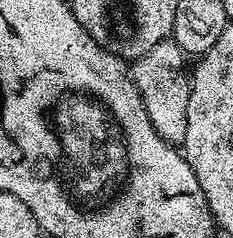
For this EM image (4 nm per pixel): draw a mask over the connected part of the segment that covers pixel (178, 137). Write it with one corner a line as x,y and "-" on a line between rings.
166,37
157,46
150,48
143,56
131,63
130,73
138,88
138,96
142,96
142,104
146,108
146,116
150,116
150,124
170,145
179,147
186,140
186,108
190,104
189,75
184,74
186,55
178,43

